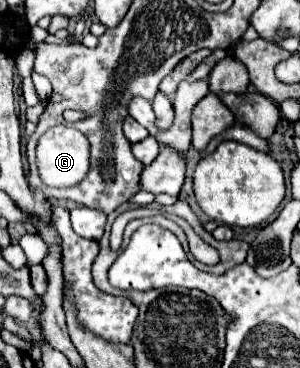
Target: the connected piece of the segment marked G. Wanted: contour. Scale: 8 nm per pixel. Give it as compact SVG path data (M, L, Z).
M64 124L50 128L38 140L36 156L38 156L38 172L40 172L42 182L48 186L56 186L56 188L78 184L86 176L86 170L90 168L90 154L88 154L86 136L82 132L78 132L76 128L64 126Z

